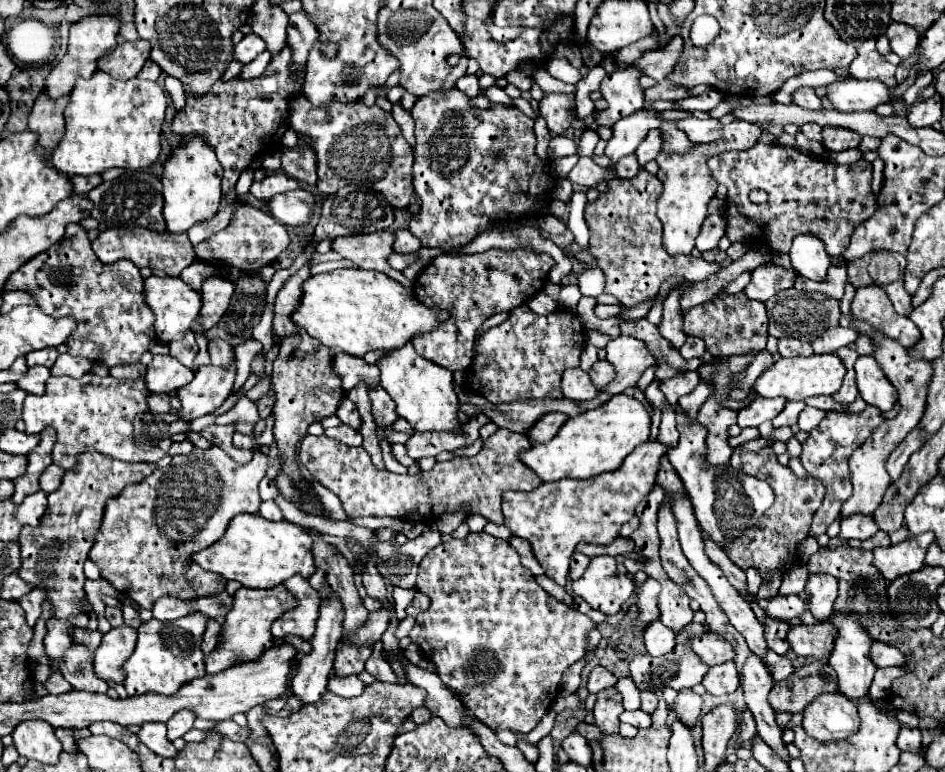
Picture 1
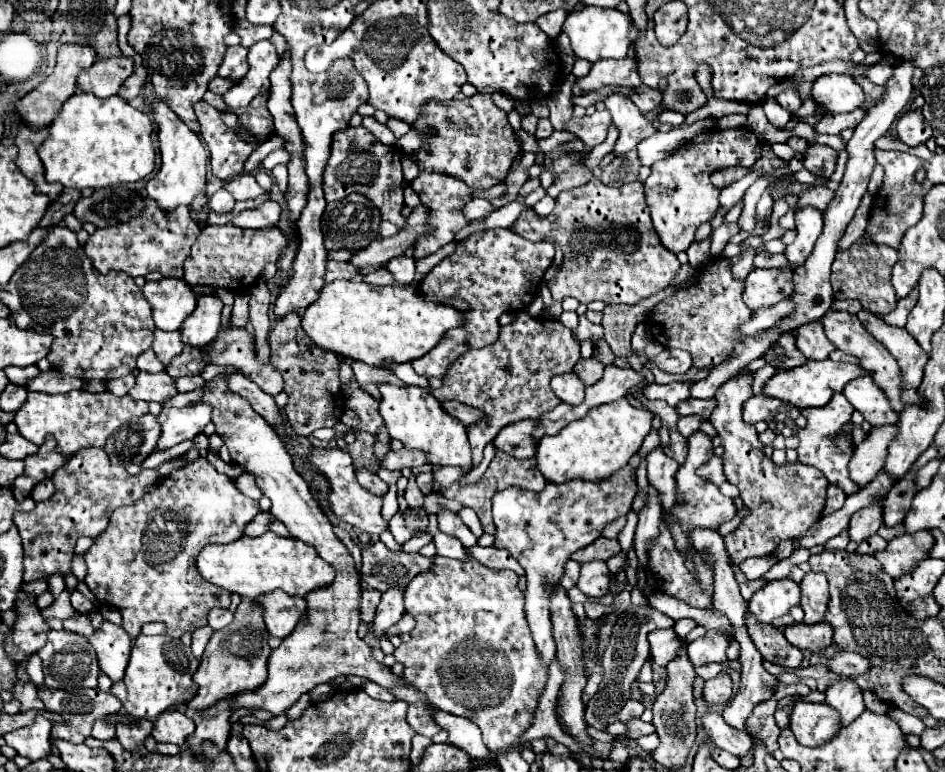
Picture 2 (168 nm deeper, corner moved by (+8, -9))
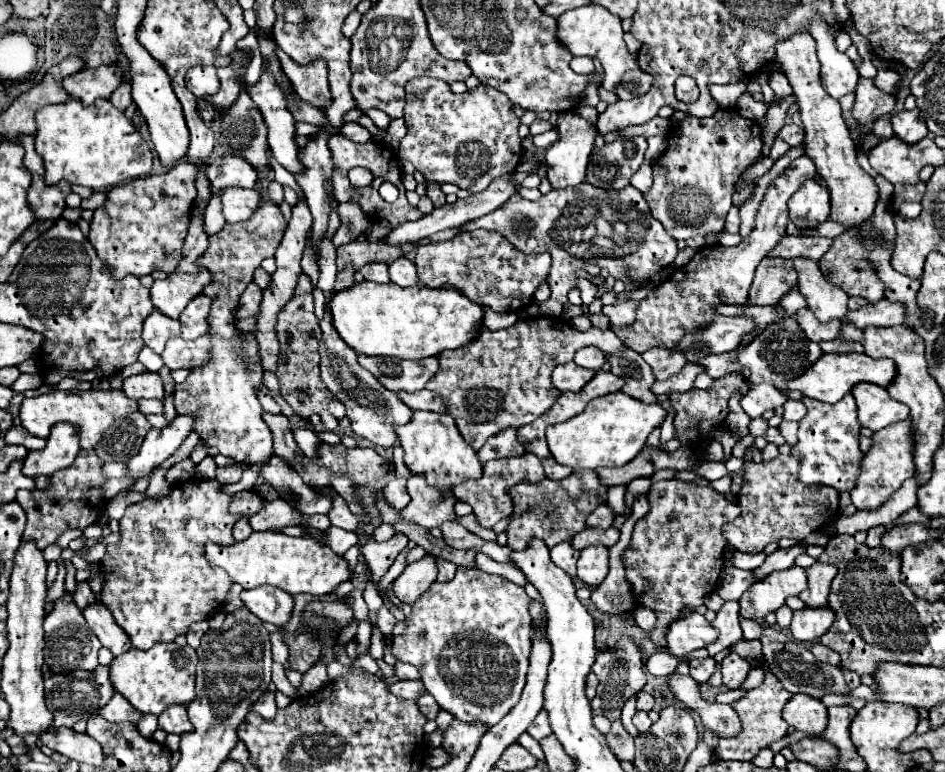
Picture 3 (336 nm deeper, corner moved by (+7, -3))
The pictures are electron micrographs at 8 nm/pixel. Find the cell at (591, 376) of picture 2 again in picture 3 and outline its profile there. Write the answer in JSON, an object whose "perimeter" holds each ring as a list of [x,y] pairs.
{"perimeter":[[[583,347],[575,353],[575,359],[573,359],[577,365],[585,367],[585,369],[591,369],[591,371],[599,371],[605,363],[605,353],[601,353],[597,347]]]}

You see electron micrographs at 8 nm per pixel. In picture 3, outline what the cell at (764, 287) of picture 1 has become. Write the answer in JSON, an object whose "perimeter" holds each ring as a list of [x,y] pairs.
{"perimeter":[[[765,257],[757,271],[749,291],[751,305],[775,305],[793,285],[797,283],[797,273],[793,261],[779,257]]]}

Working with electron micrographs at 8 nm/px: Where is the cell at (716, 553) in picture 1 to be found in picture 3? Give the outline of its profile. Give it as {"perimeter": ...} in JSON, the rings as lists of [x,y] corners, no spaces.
{"perimeter":[[[765,627],[761,635],[761,643],[763,643],[763,655],[765,655],[767,669],[773,671],[773,675],[783,683],[787,691],[805,693],[811,697],[823,697],[827,693],[847,693],[849,691],[839,667],[819,663],[803,643],[793,641],[791,635],[787,635],[785,631],[775,629],[775,627]]]}

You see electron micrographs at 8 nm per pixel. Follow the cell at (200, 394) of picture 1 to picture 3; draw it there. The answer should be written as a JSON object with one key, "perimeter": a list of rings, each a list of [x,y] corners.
{"perimeter":[[[177,415],[163,429],[151,429],[139,449],[139,455],[129,459],[127,475],[135,479],[149,475],[155,465],[169,459],[183,445],[189,433],[193,433],[193,427],[195,427],[195,417]]]}

